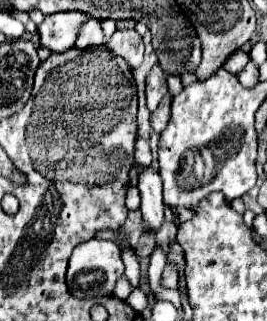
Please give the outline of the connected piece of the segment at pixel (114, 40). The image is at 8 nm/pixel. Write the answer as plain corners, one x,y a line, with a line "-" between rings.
135,29
115,31
107,41
107,47
119,57
123,57
133,69
139,67
139,63
143,61
143,41

